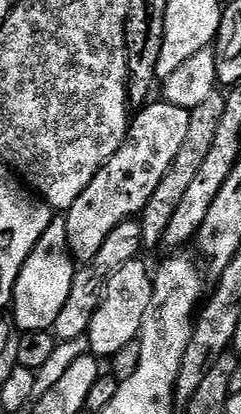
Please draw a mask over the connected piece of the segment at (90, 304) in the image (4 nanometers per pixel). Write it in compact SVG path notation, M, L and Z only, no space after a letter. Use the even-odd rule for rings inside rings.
M140 219L125 220L119 226L115 226L115 230L111 230L111 234L107 234L107 240L103 242L99 252L74 271L71 294L67 294L67 306L63 306L63 310L59 310L51 329L58 341L74 340L76 336L88 333L91 318L95 318L95 310L99 310L101 297L105 295L107 282L115 274L115 270L119 270L119 266L138 259L142 255L141 252L143 252L143 245Z

